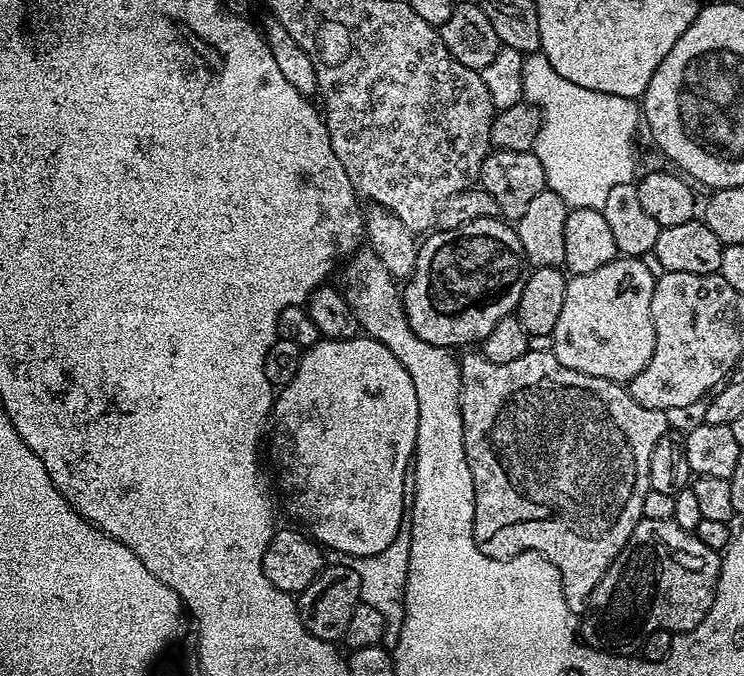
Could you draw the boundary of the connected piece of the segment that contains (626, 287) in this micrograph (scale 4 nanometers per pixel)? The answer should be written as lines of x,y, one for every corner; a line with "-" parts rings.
617,258
590,270
590,274
572,276
566,286
566,298
558,314
558,326
552,331
552,351
570,370
617,382
633,380
654,354
652,299
657,277
640,258

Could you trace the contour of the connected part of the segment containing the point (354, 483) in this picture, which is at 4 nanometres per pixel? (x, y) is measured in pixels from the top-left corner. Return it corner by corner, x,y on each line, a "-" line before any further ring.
357,334
349,340
326,340
321,338
312,348
303,349
298,362
298,374
290,378
286,387
275,393
271,419
276,420
276,429
272,432
272,444
276,447
276,464
280,467
280,480
288,492
293,492
288,512
296,520
305,524
313,540
325,549
333,548
341,552
344,558
379,554
394,541
398,530
406,523
406,507
403,504
402,488
405,481
406,466
414,460
416,439
418,438
418,394
414,394
414,382
406,374
406,366
382,346
382,342
373,340
367,334

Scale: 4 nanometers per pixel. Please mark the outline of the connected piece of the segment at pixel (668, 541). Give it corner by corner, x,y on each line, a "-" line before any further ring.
641,519
634,534
630,534
626,546
620,551
618,558
612,560
602,582
598,582
588,599
588,606
578,624
579,635
585,644
599,652
632,654
643,645
644,639
659,628
673,634
694,630
694,626
698,626
698,622
706,618
714,602
720,577
720,558
721,553
710,550
706,542
699,540
693,533
682,530
682,526
671,519
662,522

